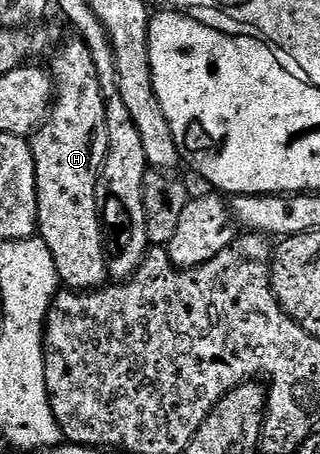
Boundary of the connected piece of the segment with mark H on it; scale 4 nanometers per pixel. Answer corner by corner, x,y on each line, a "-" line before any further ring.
73,38
58,53
55,51
52,79
56,95
46,123
29,141
36,166
36,194
38,195
37,235
52,250
52,262
56,262
59,281
70,290
97,290
107,283
107,253
104,251
103,223
99,217
96,196
102,168
108,154
108,122
104,110
104,98
92,62
92,50
81,38

